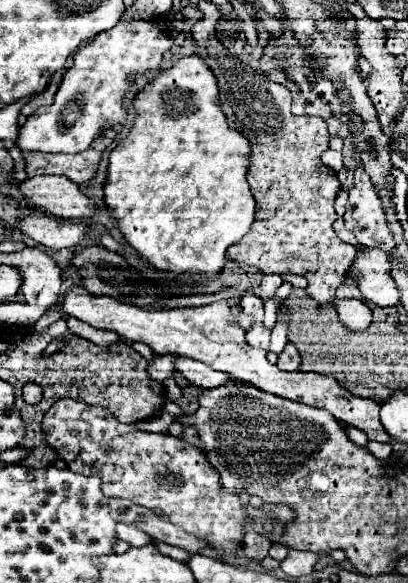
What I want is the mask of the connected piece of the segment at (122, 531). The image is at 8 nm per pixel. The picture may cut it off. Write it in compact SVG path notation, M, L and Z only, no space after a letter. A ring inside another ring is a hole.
M117 522L115 534L117 534L119 540L125 540L127 544L138 548L151 542L151 538L149 538L147 534L143 534L143 530L139 530L137 526L127 526L127 524L123 524L123 522Z

